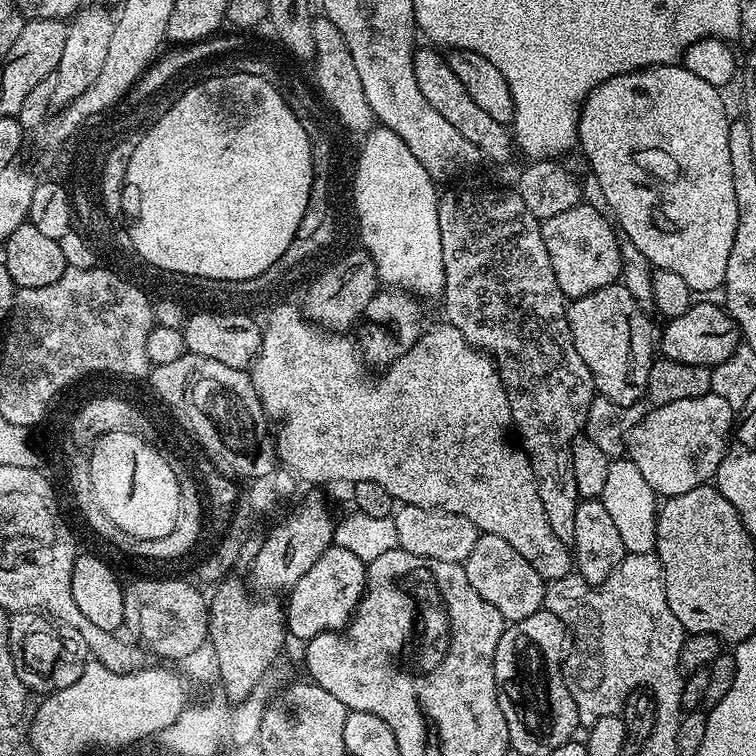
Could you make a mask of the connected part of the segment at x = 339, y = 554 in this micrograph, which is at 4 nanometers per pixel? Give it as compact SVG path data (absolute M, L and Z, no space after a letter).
M337 546L330 547L286 596L286 632L301 642L313 640L323 632L339 632L352 619L353 612L364 596L364 583L368 569L362 558L349 550Z

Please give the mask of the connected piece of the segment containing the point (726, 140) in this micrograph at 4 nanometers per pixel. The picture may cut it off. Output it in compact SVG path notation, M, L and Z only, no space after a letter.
M680 62L653 68L638 68L635 72L615 76L598 85L584 101L576 127L579 151L584 151L589 164L587 167L591 174L598 178L602 194L608 203L608 212L618 225L623 239L633 244L648 259L653 269L674 270L674 274L679 274L686 281L686 286L690 286L696 294L712 292L715 288L717 291L723 285L726 262L730 258L730 246L734 246L734 230L738 230L738 202L734 198L734 174L730 170L730 115L728 116L728 108L720 95L721 89L710 86L710 82L697 78L695 74L690 74L690 70L686 70Z

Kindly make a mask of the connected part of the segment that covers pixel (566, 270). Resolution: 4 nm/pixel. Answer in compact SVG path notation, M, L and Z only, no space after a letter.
M581 202L570 210L562 210L562 214L543 221L540 229L546 242L546 254L550 254L550 266L554 266L554 278L558 278L565 297L585 296L620 280L621 241L617 229L605 213L594 210L591 204Z

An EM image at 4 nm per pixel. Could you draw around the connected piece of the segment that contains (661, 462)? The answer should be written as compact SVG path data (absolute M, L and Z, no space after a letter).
M711 391L702 398L682 398L682 402L657 404L651 410L645 411L638 426L634 426L630 434L626 456L634 462L634 466L638 466L642 478L650 482L657 497L667 498L686 494L686 490L694 490L715 477L726 451L726 441L733 432L734 410L724 398Z

